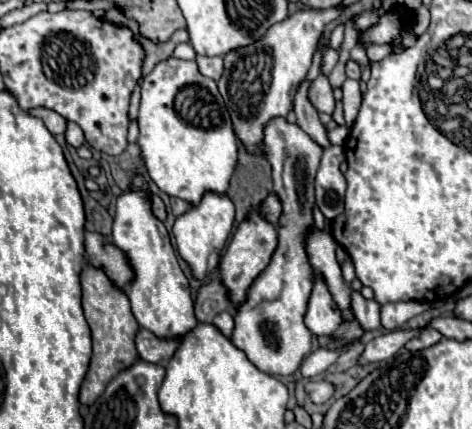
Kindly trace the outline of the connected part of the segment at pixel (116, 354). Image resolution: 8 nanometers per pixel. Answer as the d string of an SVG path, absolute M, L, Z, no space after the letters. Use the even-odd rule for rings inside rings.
M87 264L81 272L81 286L83 286L83 312L85 312L87 324L91 328L91 338L93 338L93 356L91 356L91 366L87 370L87 376L79 392L79 402L85 406L91 406L103 394L105 386L121 370L127 370L129 366L133 366L133 362L139 360L135 342L133 342L139 330L139 324L133 318L129 298L121 290L117 290L101 270Z

